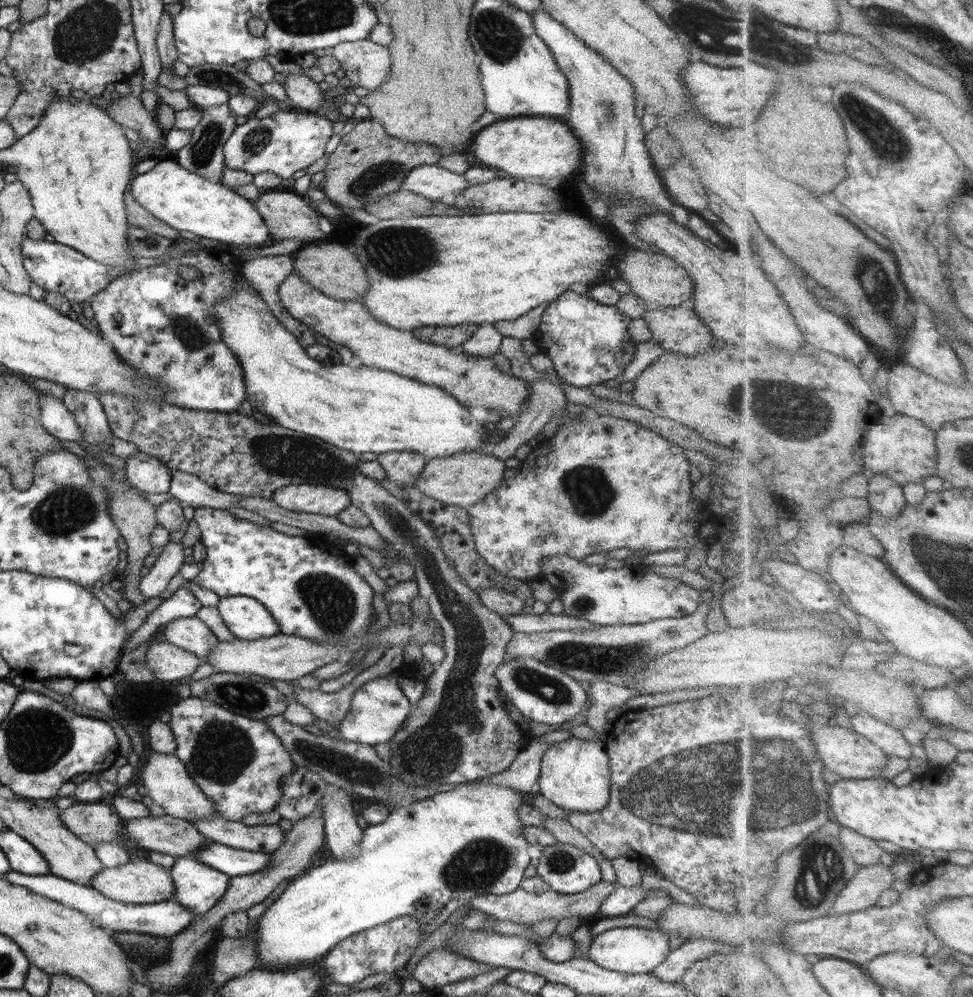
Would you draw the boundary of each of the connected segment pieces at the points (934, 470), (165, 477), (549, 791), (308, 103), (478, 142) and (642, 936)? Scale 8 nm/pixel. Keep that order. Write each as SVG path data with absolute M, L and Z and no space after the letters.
M897 413L892 417L883 417L880 423L872 426L864 446L864 474L869 483L878 474L894 478L902 487L908 482L924 484L924 479L938 476L938 433L939 431L926 426L922 419L907 414Z
M142 452L124 460L127 482L135 489L147 495L169 492L172 476L168 464Z
M572 737L554 743L542 754L537 791L561 809L594 812L605 807L610 800L609 756L603 741L579 740Z
M304 73L288 74L284 82L287 98L290 98L292 108L300 112L321 112L325 99L323 91L312 77Z
M512 118L500 120L488 128L484 128L472 144L472 152L486 167L495 167L508 172L514 179L541 180L547 187L557 189L562 180L572 178L578 166L582 166L583 146L580 139L570 132L570 127L550 118Z
M632 926L629 928L612 928L612 930L606 930L602 934L593 936L586 958L605 970L632 975L652 973L654 968L666 960L667 954L670 954L667 935Z

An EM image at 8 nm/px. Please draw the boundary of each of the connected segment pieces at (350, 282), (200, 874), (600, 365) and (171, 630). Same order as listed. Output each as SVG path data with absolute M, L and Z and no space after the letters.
M327 238L322 242L310 243L292 255L294 272L301 274L315 289L321 290L326 296L341 301L360 301L370 288L366 267L358 260L354 250L347 247L347 243L337 242Z
M181 857L170 868L174 879L173 899L201 918L224 896L230 876L202 864L196 858Z
M574 288L563 292L556 300L553 300L541 314L538 332L544 350L553 362L554 370L568 384L584 388L591 384L600 384L604 380L612 380L622 376L624 369L632 362L636 352L637 343L630 332L628 324L631 318L620 312L615 306L606 306L596 302L582 289Z
M196 616L177 618L164 625L161 635L172 644L191 652L207 662L211 648L219 641L217 636Z

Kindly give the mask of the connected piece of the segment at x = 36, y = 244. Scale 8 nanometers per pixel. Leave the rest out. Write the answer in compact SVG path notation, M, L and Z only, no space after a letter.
M24 237L21 242L22 262L26 272L45 292L57 292L71 303L82 303L97 292L104 290L116 277L121 276L123 268L119 266L106 266L100 264L84 254L74 250L71 246L50 242L46 239L33 239Z

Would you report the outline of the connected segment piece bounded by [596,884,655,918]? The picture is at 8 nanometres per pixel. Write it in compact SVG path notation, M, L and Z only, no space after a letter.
M642 884L630 888L617 885L612 892L608 893L606 898L603 898L596 914L601 918L629 915L631 910L644 897L647 897L654 891L652 889L644 889Z

